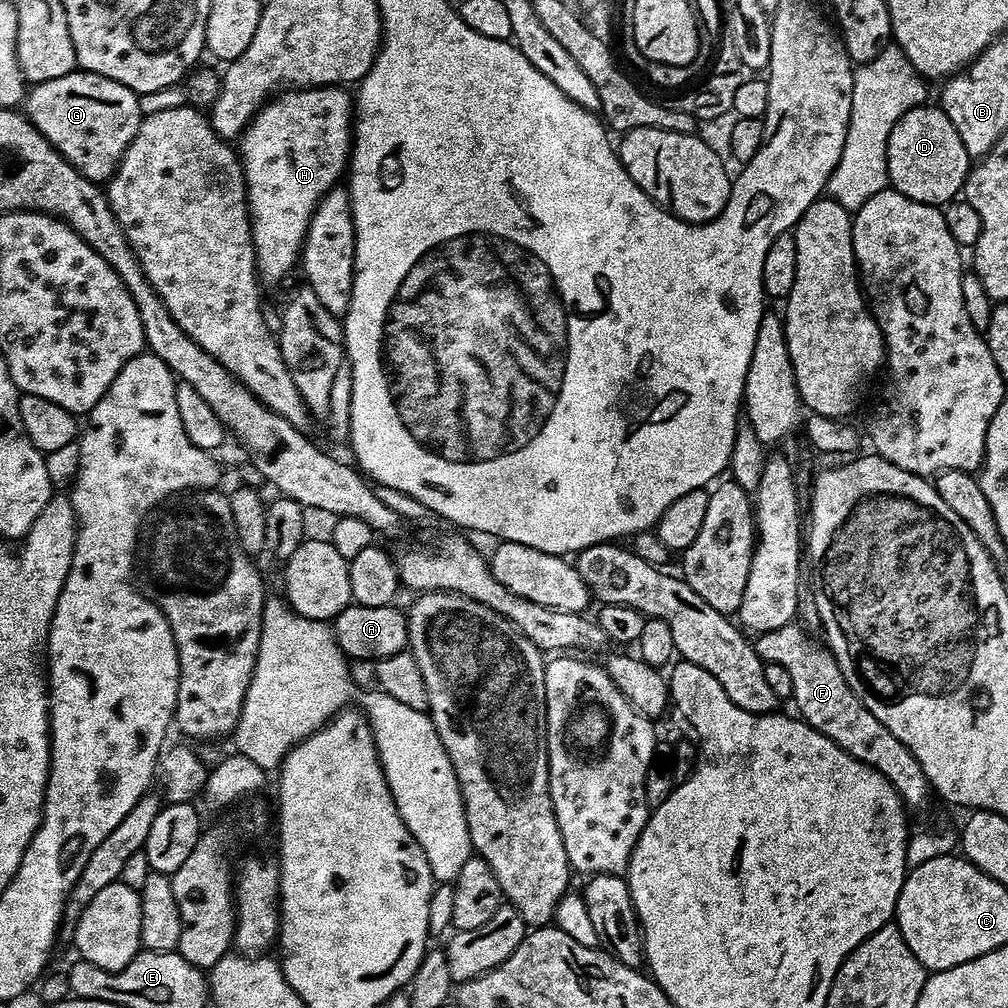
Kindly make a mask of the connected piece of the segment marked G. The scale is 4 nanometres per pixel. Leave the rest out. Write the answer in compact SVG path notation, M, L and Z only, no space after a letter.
M75 71L62 74L62 78L54 78L50 82L35 85L26 96L26 115L32 124L52 143L88 180L98 185L112 179L124 151L130 146L134 134L138 134L141 122L140 98L122 82L114 82L114 78L102 78L102 74Z

